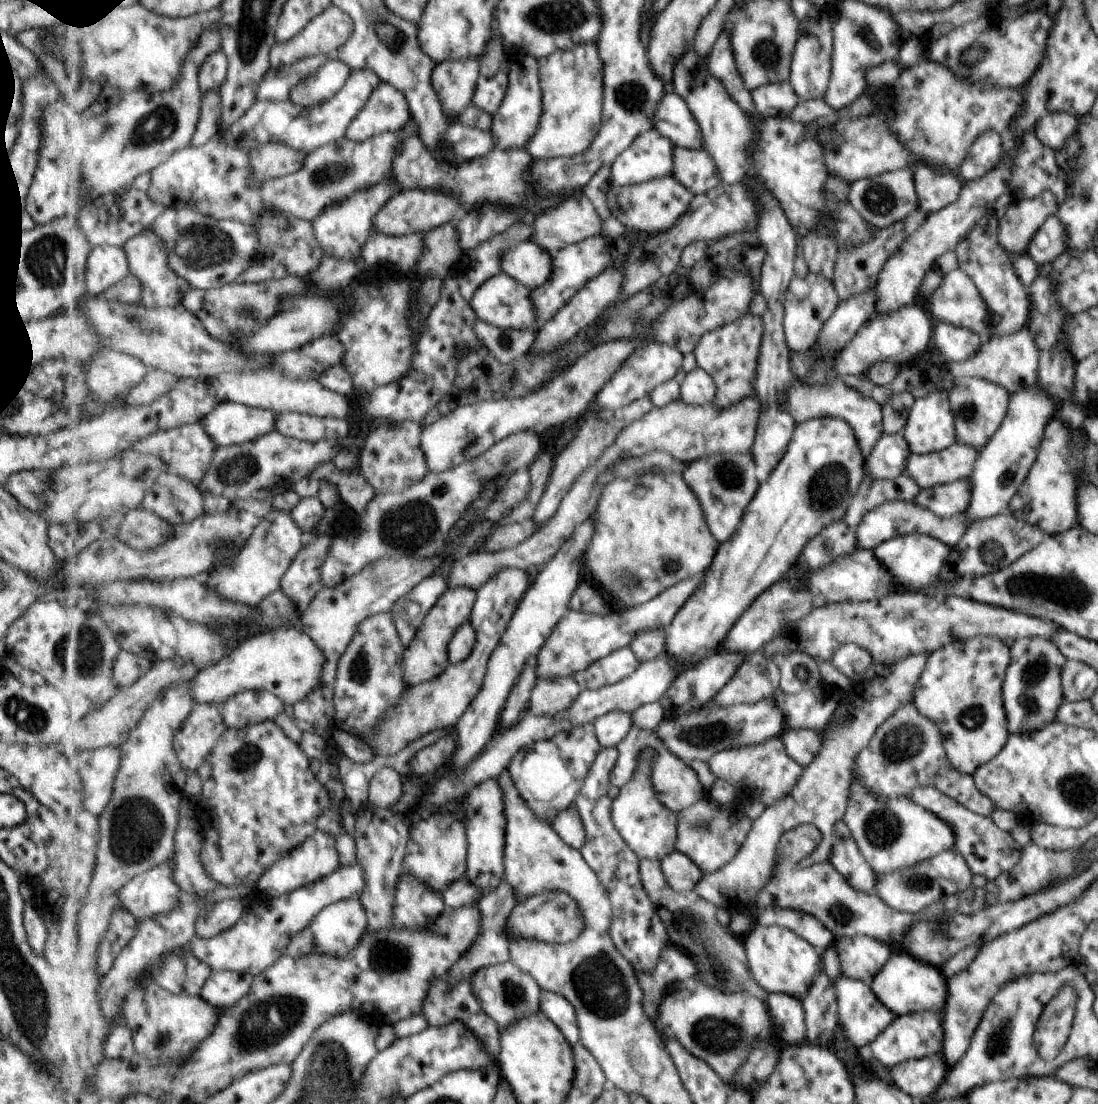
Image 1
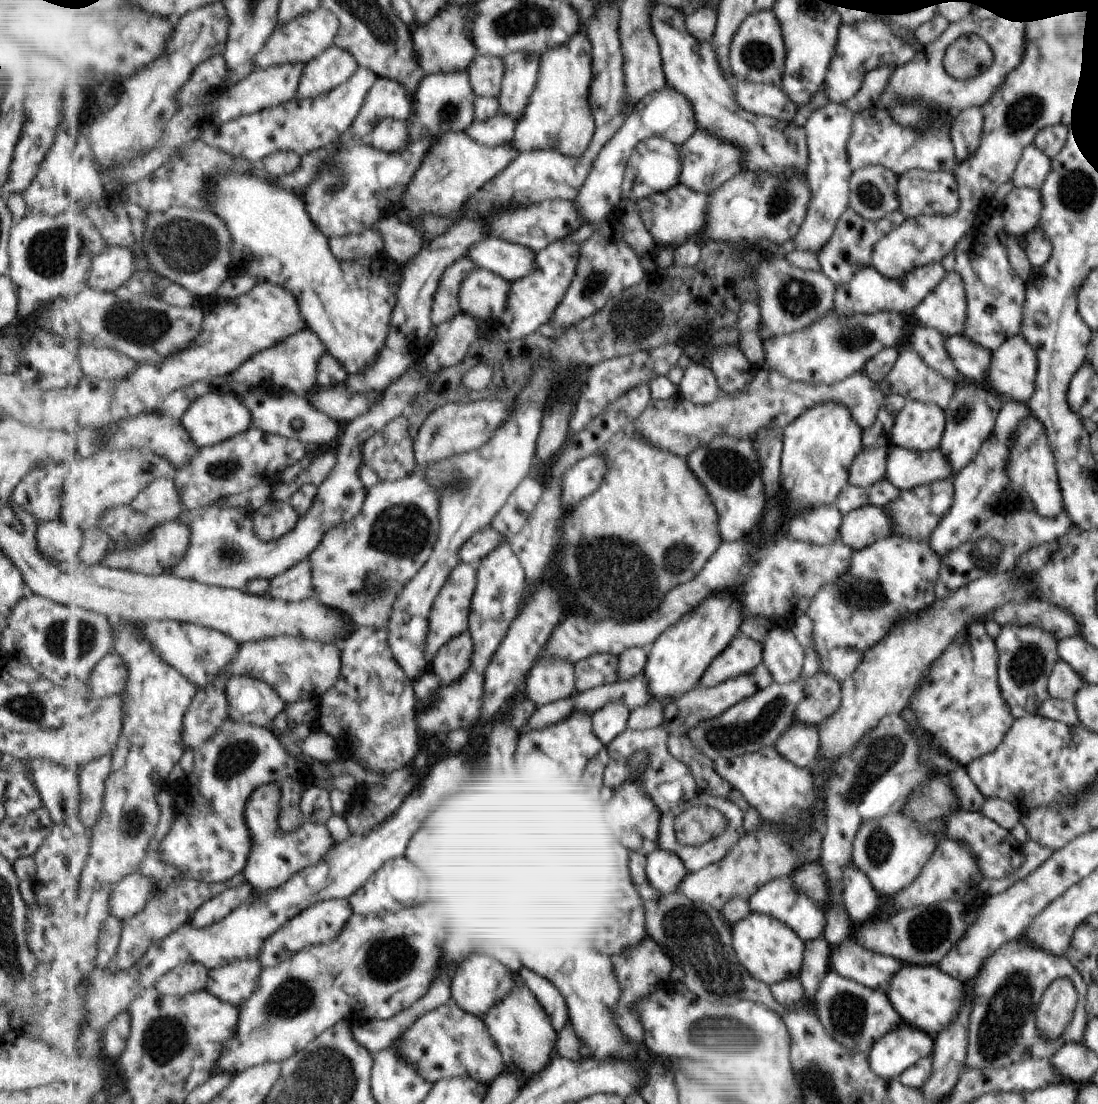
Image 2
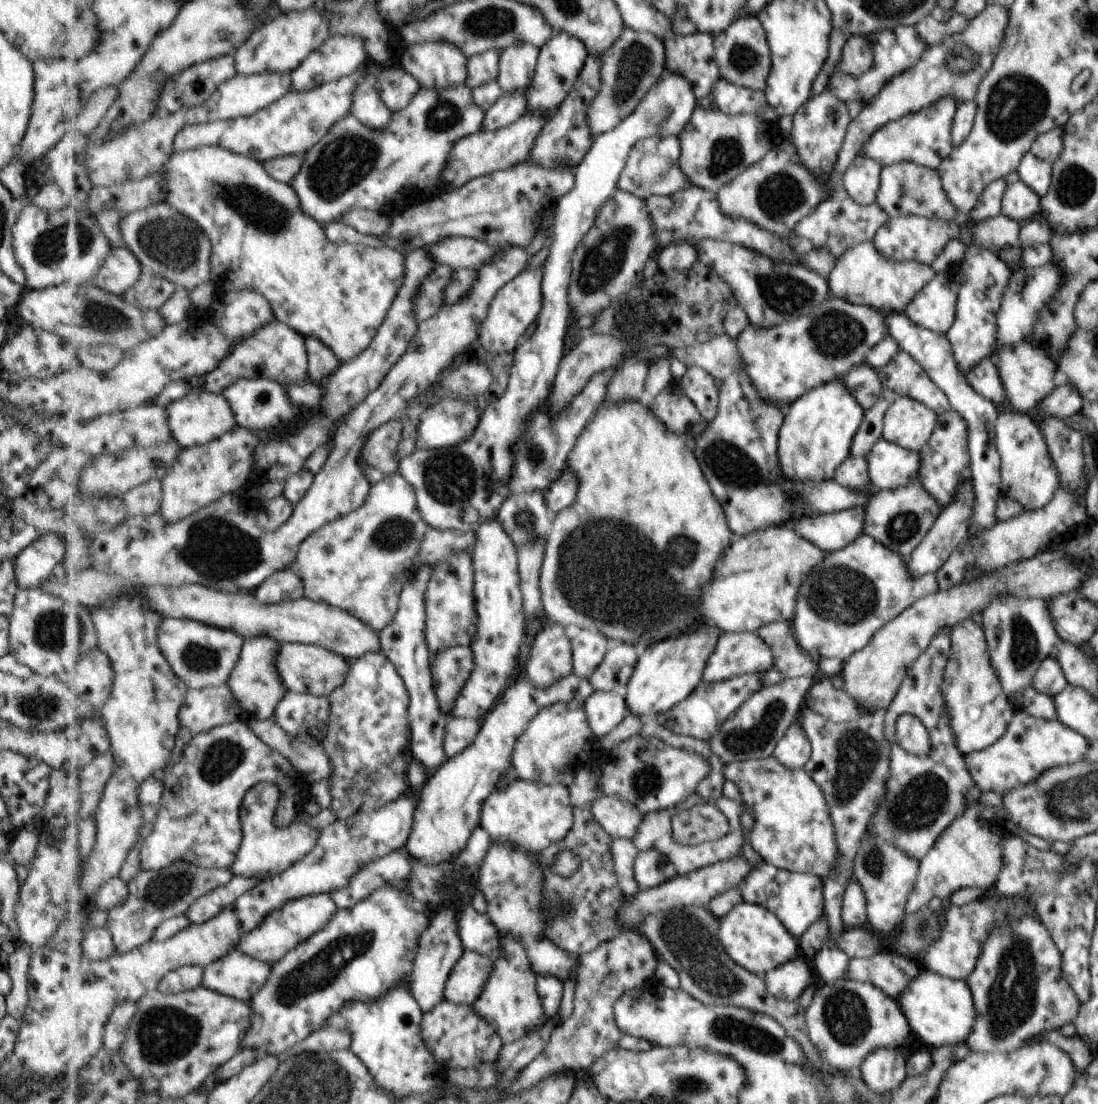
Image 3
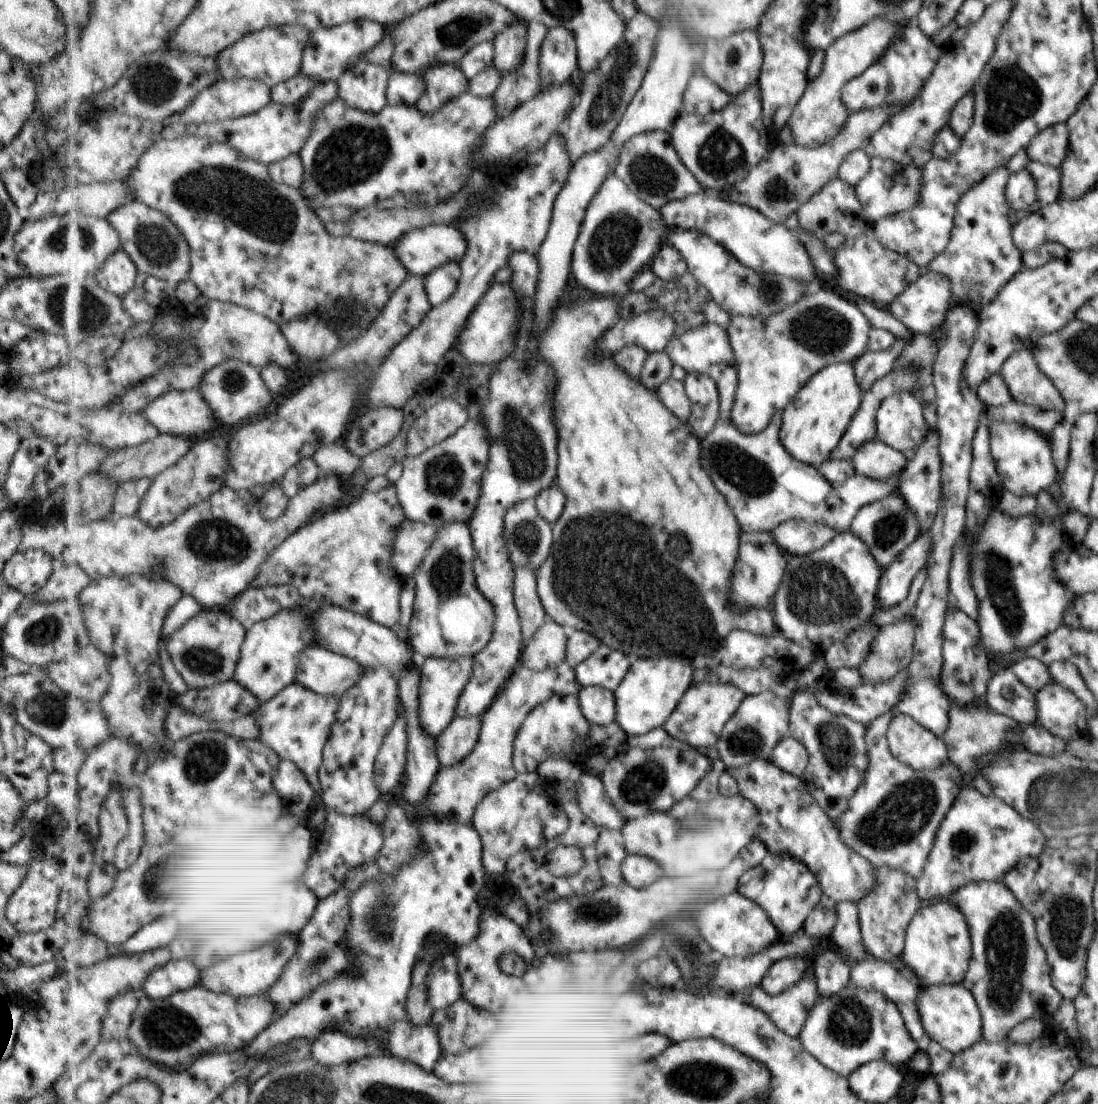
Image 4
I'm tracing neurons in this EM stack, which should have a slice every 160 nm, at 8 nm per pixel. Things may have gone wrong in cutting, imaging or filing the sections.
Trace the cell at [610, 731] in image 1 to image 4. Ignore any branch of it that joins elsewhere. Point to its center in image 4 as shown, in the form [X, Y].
[599, 704]

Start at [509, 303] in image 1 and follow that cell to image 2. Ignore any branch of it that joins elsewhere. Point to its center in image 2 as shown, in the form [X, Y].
[485, 296]

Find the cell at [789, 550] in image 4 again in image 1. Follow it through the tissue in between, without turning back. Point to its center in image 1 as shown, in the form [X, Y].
[894, 519]

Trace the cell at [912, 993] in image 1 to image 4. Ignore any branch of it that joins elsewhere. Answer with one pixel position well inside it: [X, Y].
[950, 1014]

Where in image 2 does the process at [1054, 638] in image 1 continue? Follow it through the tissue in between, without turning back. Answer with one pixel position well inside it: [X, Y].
[1092, 666]

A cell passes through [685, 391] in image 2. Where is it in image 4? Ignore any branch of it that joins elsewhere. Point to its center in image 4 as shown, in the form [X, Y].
[706, 411]

